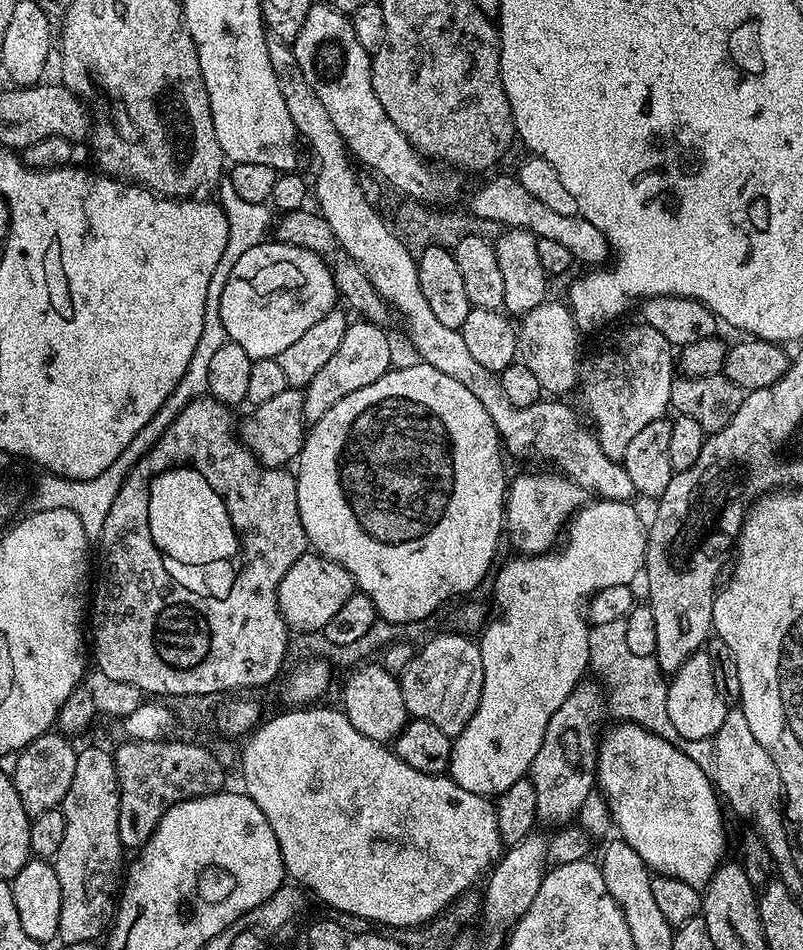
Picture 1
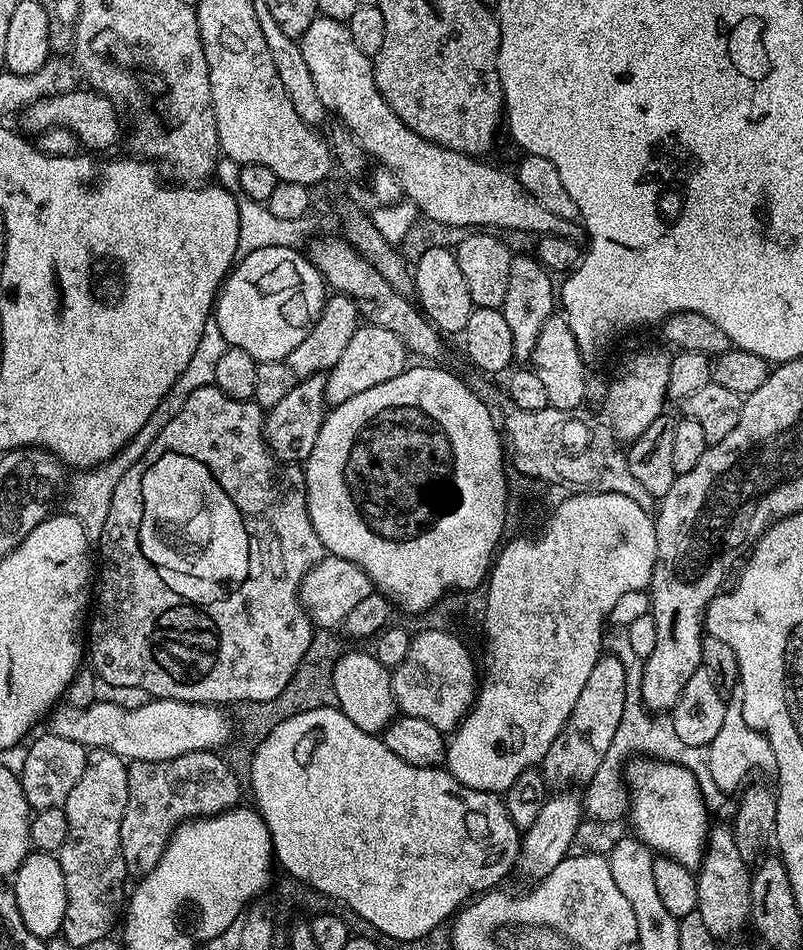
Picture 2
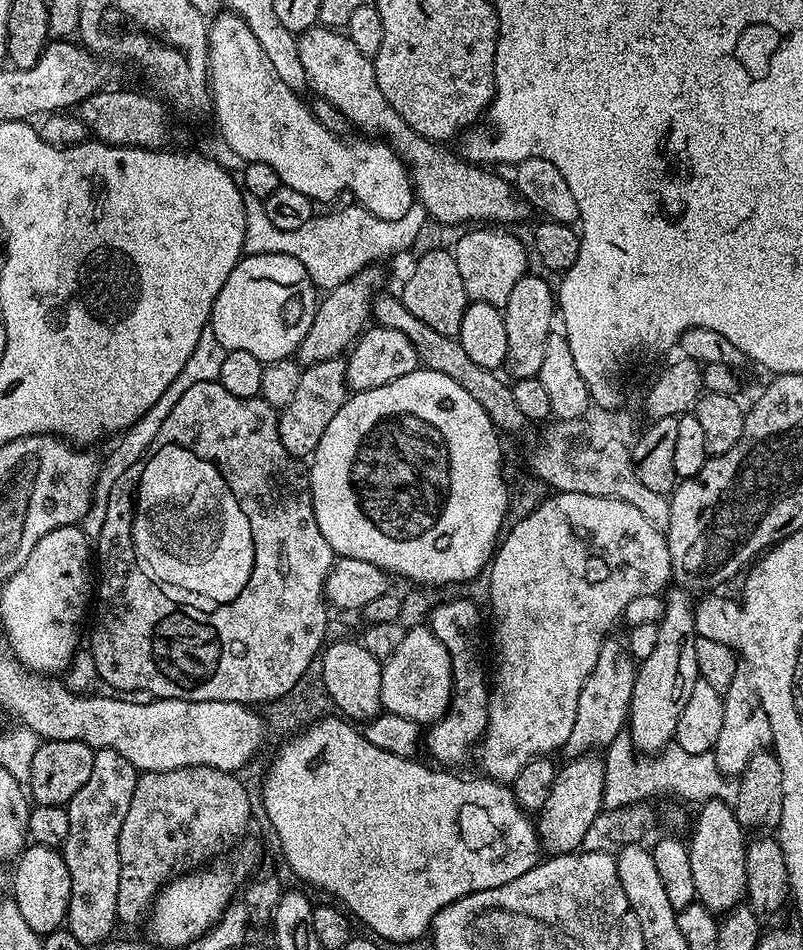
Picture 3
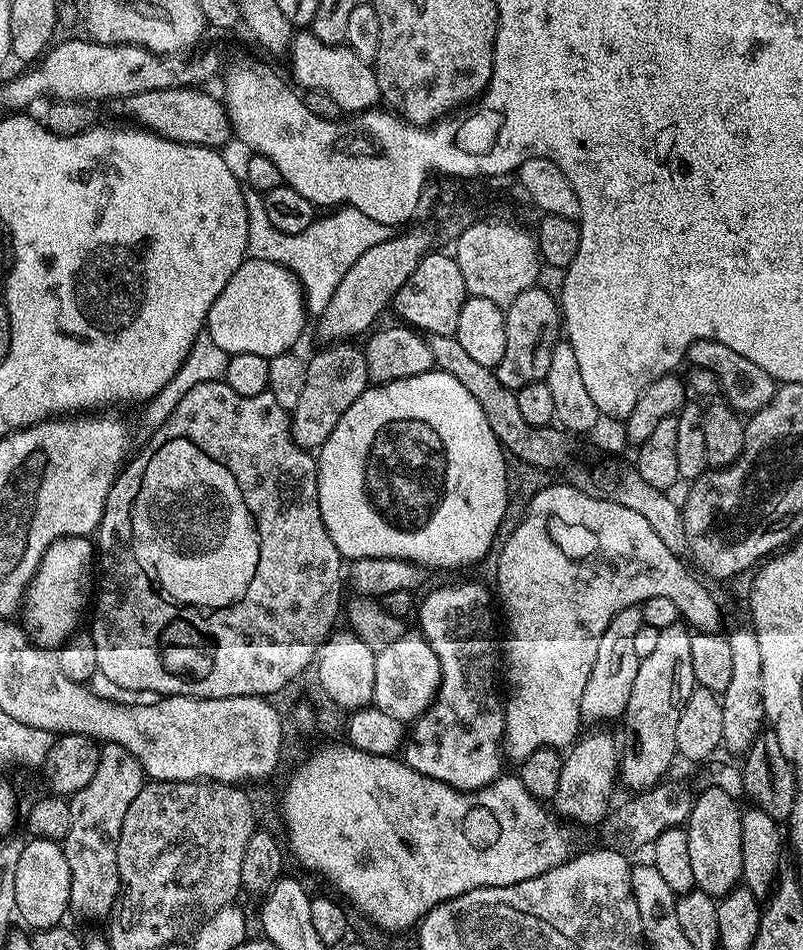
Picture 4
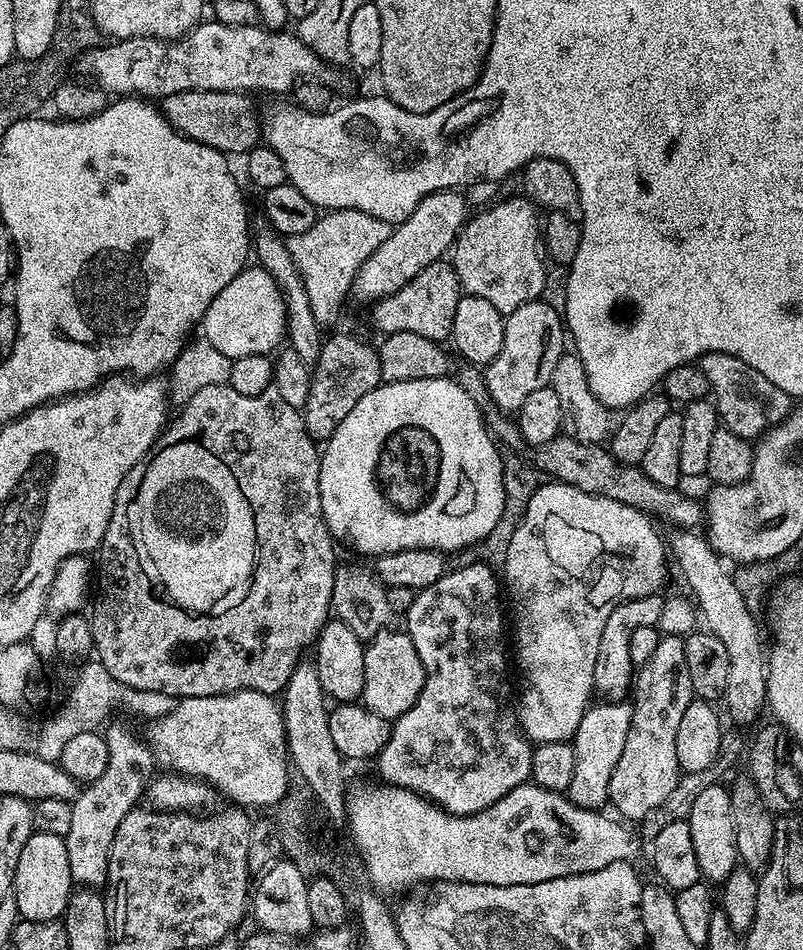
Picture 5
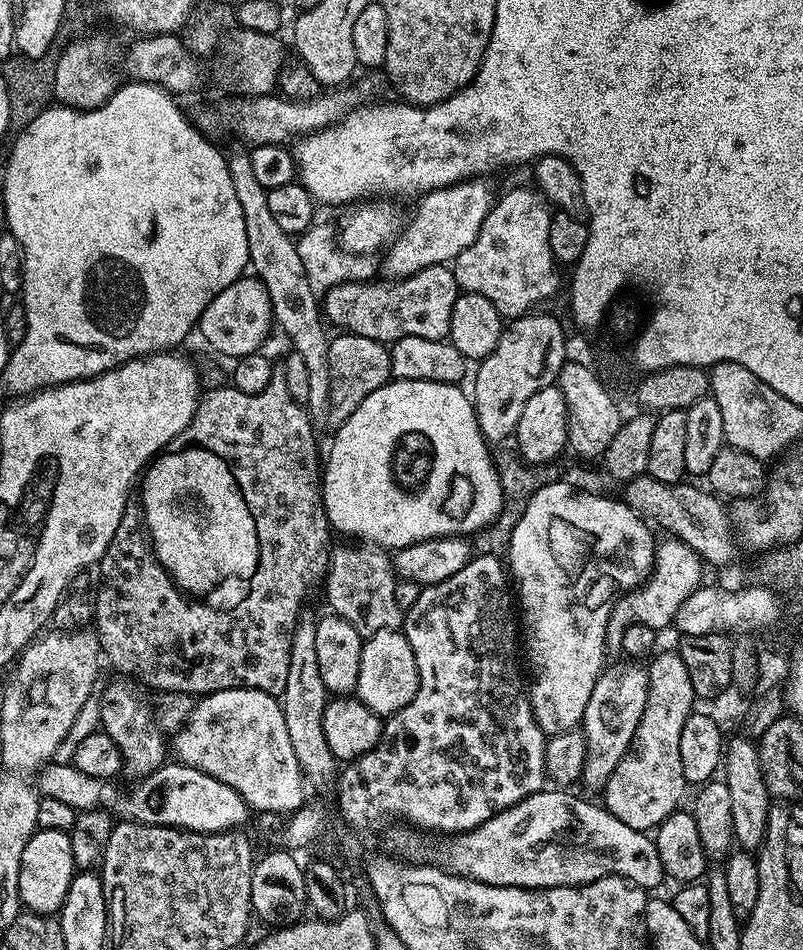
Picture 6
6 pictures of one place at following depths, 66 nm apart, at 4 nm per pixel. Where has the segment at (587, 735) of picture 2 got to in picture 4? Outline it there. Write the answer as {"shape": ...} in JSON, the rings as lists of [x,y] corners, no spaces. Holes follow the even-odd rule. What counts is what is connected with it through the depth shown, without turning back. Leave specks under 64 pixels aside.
{"shape":[[[639,607],[627,608],[618,614],[606,626],[606,634],[602,634],[602,639],[598,641],[598,655],[594,657],[594,670],[590,670],[590,678],[586,678],[586,690],[582,690],[582,706],[580,707],[581,717],[588,720],[589,725],[596,726],[599,720],[619,721],[626,710],[626,702],[630,702],[630,689],[634,687],[634,677],[638,674],[640,659],[638,654],[634,654],[634,634],[644,624],[644,614]]]}

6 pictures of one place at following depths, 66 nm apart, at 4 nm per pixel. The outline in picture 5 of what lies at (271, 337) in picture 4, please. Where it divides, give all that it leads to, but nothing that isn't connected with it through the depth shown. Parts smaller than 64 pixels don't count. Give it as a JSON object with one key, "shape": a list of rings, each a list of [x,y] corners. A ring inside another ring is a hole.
{"shape":[[[246,266],[233,280],[226,282],[226,286],[222,286],[222,294],[218,294],[214,302],[210,302],[202,321],[202,336],[210,342],[210,346],[222,350],[222,354],[226,354],[230,359],[237,360],[246,354],[275,353],[285,339],[286,326],[287,314],[284,313],[284,298],[275,279],[264,268]]]}

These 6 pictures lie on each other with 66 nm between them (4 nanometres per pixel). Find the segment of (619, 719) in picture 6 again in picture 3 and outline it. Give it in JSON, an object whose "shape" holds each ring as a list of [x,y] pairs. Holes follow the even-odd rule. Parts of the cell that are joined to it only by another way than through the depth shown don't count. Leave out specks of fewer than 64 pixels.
{"shape":[[[585,754],[567,762],[569,764],[565,768],[561,767],[557,771],[554,786],[550,786],[550,798],[546,798],[546,806],[542,806],[534,820],[543,851],[554,856],[577,851],[581,847],[586,830],[590,829],[590,822],[597,818],[604,808],[603,759],[596,754]]]}

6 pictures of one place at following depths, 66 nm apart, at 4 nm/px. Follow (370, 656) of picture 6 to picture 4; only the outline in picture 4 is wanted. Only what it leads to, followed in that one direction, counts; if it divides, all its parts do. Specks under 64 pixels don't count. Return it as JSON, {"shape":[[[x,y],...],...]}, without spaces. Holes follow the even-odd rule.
{"shape":[[[405,631],[398,642],[390,642],[390,646],[376,652],[372,704],[386,710],[386,714],[405,722],[415,722],[430,707],[439,689],[438,658],[419,631]]]}

